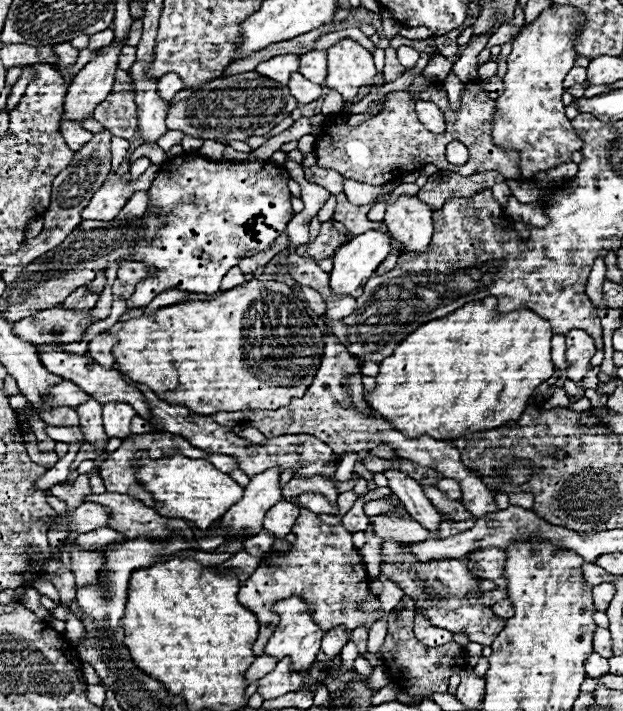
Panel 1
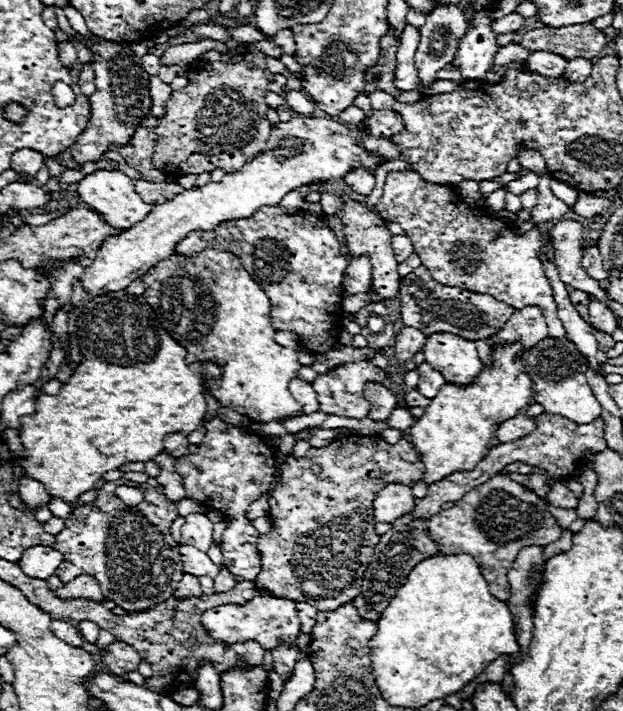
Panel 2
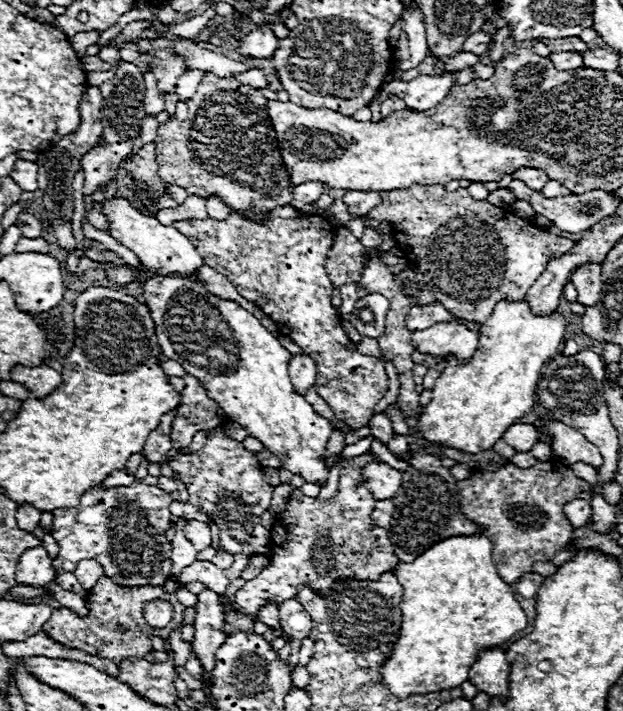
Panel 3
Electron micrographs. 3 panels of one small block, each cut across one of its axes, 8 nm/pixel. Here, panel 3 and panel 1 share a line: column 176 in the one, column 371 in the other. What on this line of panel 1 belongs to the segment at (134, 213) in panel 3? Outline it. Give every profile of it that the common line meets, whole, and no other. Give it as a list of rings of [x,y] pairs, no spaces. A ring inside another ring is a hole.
[[[372,230],[372,232],[364,232],[362,236],[354,236],[348,244],[338,248],[338,252],[334,254],[334,268],[330,272],[332,294],[334,296],[358,298],[362,288],[364,288],[364,284],[366,284],[366,280],[370,276],[374,276],[376,268],[390,254],[390,250],[392,250],[392,246],[390,246],[388,232],[380,232],[380,230]]]

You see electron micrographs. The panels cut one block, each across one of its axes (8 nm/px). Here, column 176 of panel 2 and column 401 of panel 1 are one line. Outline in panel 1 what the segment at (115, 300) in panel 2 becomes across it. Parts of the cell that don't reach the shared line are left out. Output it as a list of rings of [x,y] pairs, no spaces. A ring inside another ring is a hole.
[[[490,296],[466,304],[444,318],[422,324],[422,328],[402,340],[394,354],[380,362],[380,374],[376,378],[378,386],[364,398],[370,408],[378,410],[378,414],[392,422],[406,438],[432,436],[438,440],[456,440],[466,434],[486,432],[506,422],[516,422],[526,410],[534,390],[554,374],[550,338],[552,328],[544,318],[528,308],[502,314],[498,310],[498,300]]]

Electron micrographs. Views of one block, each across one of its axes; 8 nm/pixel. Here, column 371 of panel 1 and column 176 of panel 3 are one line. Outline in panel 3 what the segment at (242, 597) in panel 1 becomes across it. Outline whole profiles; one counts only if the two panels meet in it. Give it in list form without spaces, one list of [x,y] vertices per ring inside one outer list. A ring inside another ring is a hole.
[[[102,576],[94,584],[94,588],[88,590],[86,608],[88,608],[88,614],[84,618],[76,616],[70,608],[54,610],[48,624],[44,624],[42,632],[48,632],[48,636],[52,636],[52,640],[60,640],[60,644],[64,644],[64,648],[76,648],[76,650],[88,652],[90,656],[106,658],[114,664],[120,664],[120,660],[124,660],[124,656],[146,656],[148,652],[152,652],[152,636],[166,640],[172,634],[172,630],[182,622],[184,610],[186,610],[182,604],[178,604],[176,594],[174,592],[168,594],[164,590],[164,586],[124,588],[124,586],[118,586],[112,580],[108,580],[108,576]],[[154,598],[170,600],[174,606],[172,622],[160,630],[148,626],[142,616],[142,604],[148,600],[154,600]]]

